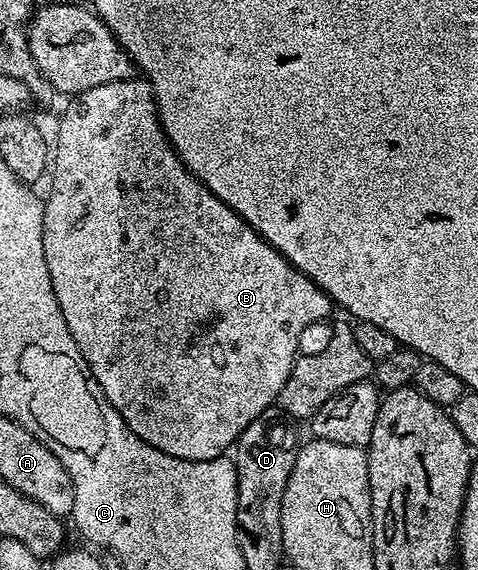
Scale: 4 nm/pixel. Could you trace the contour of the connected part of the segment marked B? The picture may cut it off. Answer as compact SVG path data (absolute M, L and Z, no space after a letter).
M146 79L101 83L99 87L89 87L84 93L74 94L68 101L71 102L64 107L63 114L59 117L59 130L55 133L55 141L53 137L53 172L51 173L53 191L43 207L45 267L49 267L49 279L53 283L53 295L57 295L57 303L61 307L61 315L65 315L65 327L69 327L69 335L73 335L75 345L81 351L83 358L87 360L87 368L90 369L92 375L97 379L105 399L123 416L128 427L145 443L157 447L157 451L165 451L165 455L173 455L177 459L189 459L190 461L217 459L228 452L227 448L230 450L238 442L245 429L262 412L265 412L266 409L278 402L281 395L281 387L285 387L285 379L289 379L289 371L295 366L296 356L300 352L299 340L302 339L303 332L314 321L319 321L322 317L329 316L331 309L333 310L333 302L324 289L319 287L317 283L313 283L313 279L309 279L301 270L289 264L256 229L249 227L249 223L245 223L245 219L241 219L241 215L237 215L225 203L221 203L221 199L217 199L217 195L213 195L213 191L209 191L209 187L205 187L205 183L198 181L189 172L185 167L185 163L179 158L177 151L171 145L171 141L165 135L163 125L159 121L159 109L155 105L155 96L151 90L150 83Z

